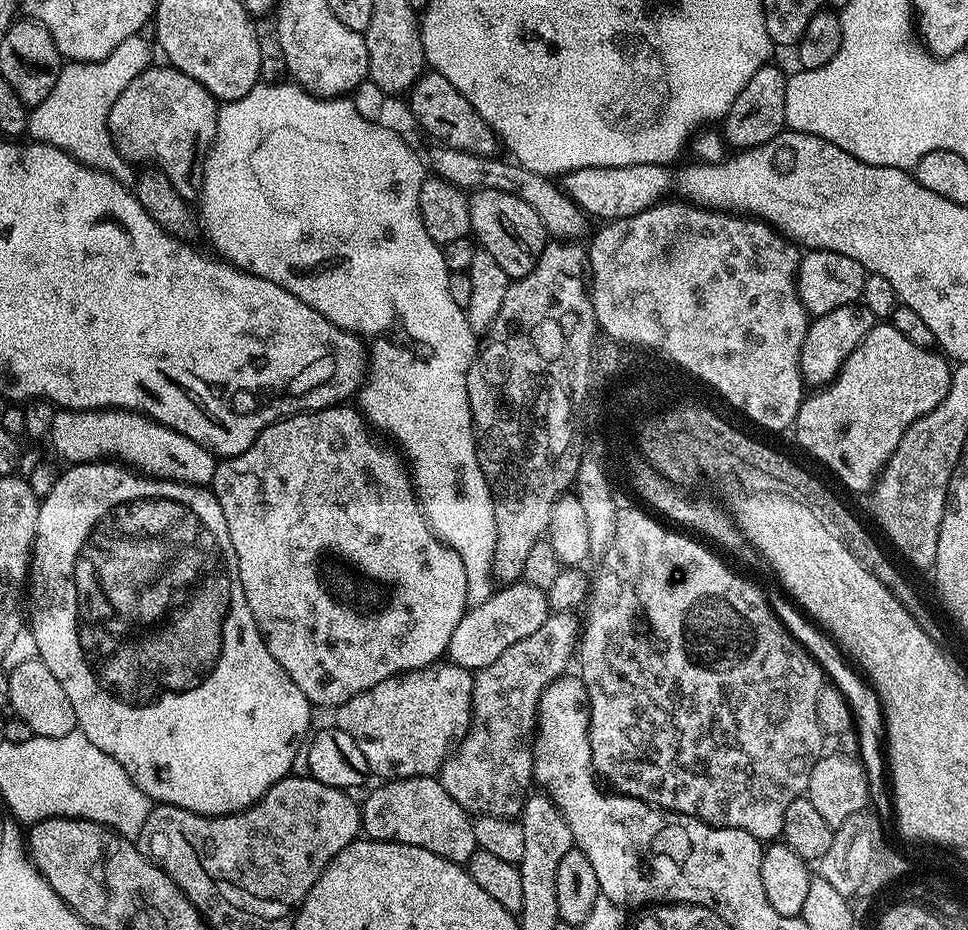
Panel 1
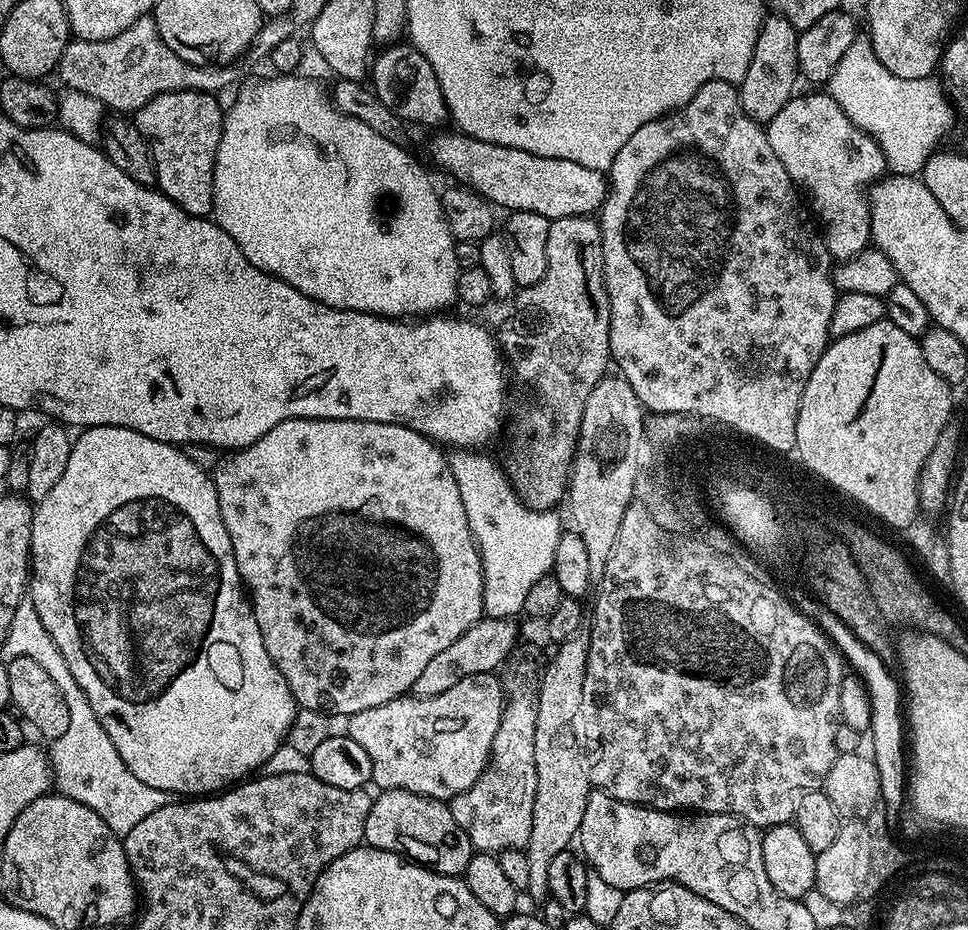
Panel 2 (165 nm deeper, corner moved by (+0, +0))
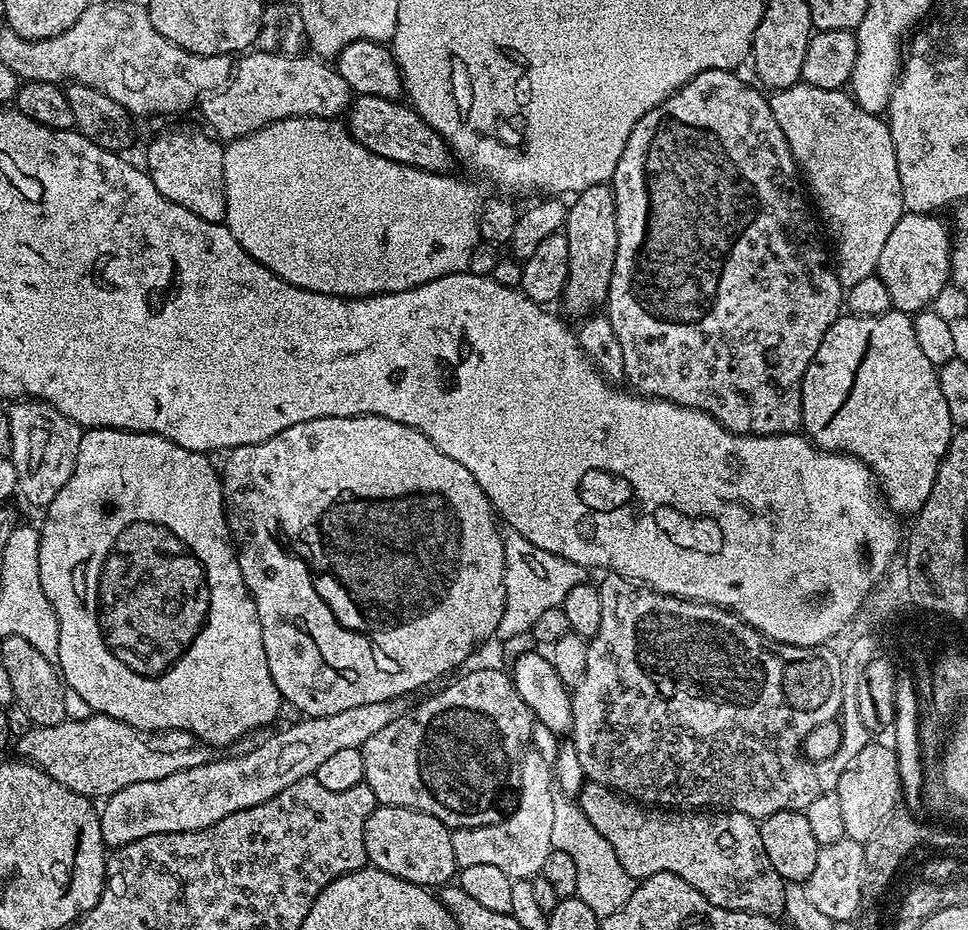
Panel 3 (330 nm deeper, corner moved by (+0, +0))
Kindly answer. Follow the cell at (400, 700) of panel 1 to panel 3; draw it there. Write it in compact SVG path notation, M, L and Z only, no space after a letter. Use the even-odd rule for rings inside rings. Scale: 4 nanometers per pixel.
M476 668L473 672L466 673L465 676L459 676L455 677L457 680L453 684L446 685L441 692L434 693L429 700L422 701L417 708L416 705L409 707L408 712L402 714L402 718L394 718L390 726L382 726L378 734L366 738L364 745L359 748L364 763L364 783L370 786L370 790L374 790L377 805L389 804L399 808L413 808L422 814L430 814L438 818L438 822L442 822L450 830L490 826L504 819L506 810L513 807L514 797L520 787L520 758L526 748L524 743L532 736L532 724L534 728L532 711L526 706L526 702L522 702L518 690L512 684L511 675L505 669L503 672L500 668Z

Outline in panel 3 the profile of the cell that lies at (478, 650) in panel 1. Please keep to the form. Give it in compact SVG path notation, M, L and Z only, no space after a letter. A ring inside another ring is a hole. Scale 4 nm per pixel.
M404 698L370 702L366 706L354 706L351 710L341 710L329 716L300 718L297 724L284 728L273 734L269 740L261 742L257 748L244 752L241 756L232 756L226 760L214 758L211 763L194 766L186 770L178 770L178 774L170 774L170 778L158 778L154 782L134 782L103 801L104 808L99 809L100 825L105 849L115 850L130 842L138 842L138 838L146 838L150 834L170 834L171 832L193 832L214 826L214 822L222 822L222 818L230 818L230 814L238 814L238 810L246 810L250 806L258 806L274 794L286 790L286 786L294 786L307 776L315 776L318 766L326 762L337 750L354 750L360 748L382 726L390 726L394 718L402 718L410 707Z

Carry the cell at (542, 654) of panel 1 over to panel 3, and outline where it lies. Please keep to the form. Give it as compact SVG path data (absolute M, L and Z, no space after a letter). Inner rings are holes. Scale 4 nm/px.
M525 751L520 758L520 787L514 807L503 820L490 826L453 828L450 846L454 846L457 869L466 866L494 866L511 880L532 880L543 873L546 858L552 853L550 834L554 827L554 768L536 752Z

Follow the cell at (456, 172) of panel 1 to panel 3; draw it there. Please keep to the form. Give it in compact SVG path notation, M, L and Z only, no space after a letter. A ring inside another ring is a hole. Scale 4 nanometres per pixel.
M254 50L235 63L231 80L219 92L207 97L201 103L200 111L209 125L206 126L221 141L231 142L288 117L337 119L347 113L353 99L349 83L333 65L319 57L276 55Z

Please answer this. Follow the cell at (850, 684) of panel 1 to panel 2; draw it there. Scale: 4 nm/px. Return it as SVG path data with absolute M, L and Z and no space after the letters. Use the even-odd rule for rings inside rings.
M800 596L800 604L796 608L807 620L816 623L816 627L840 651L845 665L855 675L859 676L860 681L866 686L870 696L870 710L872 711L872 717L870 718L872 749L870 749L870 755L875 760L876 769L880 775L882 808L889 812L889 817L894 818L898 815L902 806L905 791L905 782L901 779L903 768L898 760L906 752L906 716L902 711L901 681L897 677L896 680L892 677L891 670L884 665L885 657L866 642L862 642L862 638L858 638L858 634L854 630L850 630L850 626L846 626L846 622L842 622L842 618L838 618L838 614L830 614L828 607L819 598L815 604L812 604L815 598L817 597L814 596L811 600L804 600L804 596ZM886 762L890 764L890 774L887 773Z

